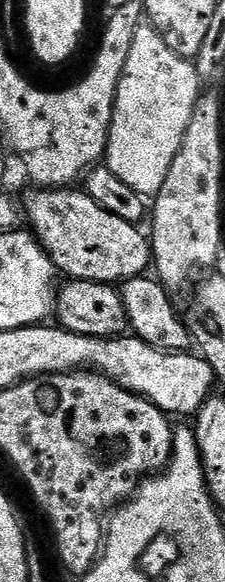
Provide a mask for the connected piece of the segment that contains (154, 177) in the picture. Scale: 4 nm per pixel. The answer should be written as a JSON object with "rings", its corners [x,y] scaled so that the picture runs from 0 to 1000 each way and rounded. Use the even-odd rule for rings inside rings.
{"rings":[[[627,43],[613,60],[596,60],[578,101],[560,101],[560,115],[524,143],[471,265],[480,289],[524,301],[524,308],[542,308],[542,314],[596,321],[627,338],[689,340],[720,314],[738,314],[738,301],[756,301],[756,280],[773,280],[773,266],[791,266],[791,253],[809,253],[827,218],[844,218],[844,198],[862,198],[862,184],[898,165],[889,144],[898,134],[867,110],[840,100],[796,98],[756,88],[756,81],[738,81],[738,67],[720,67],[676,43]]]}

